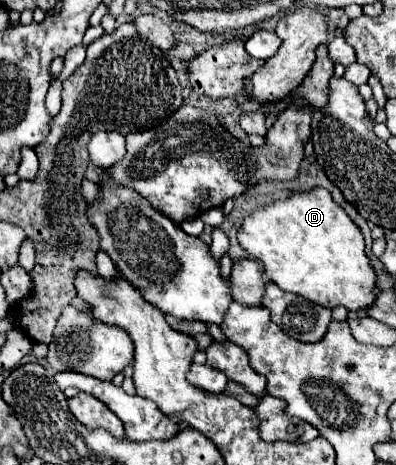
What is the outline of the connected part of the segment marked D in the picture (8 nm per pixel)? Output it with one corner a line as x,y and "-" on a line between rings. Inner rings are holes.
316,188
310,194
292,194
286,200
278,200
262,210
256,210
244,220
238,232
238,242
248,254
264,264
266,276
286,292
296,292
326,308
344,306
354,312
366,310
366,306
374,304
376,272
364,252
364,236
324,188

